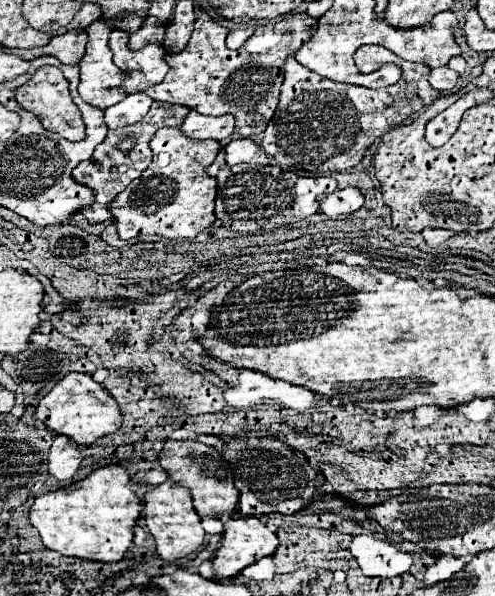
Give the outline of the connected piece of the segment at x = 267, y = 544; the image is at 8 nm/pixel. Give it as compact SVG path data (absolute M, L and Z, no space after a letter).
M243 517L243 519L231 519L225 523L223 535L221 535L221 545L215 551L215 559L213 559L213 567L215 567L215 579L231 579L235 577L241 569L245 569L247 565L269 557L275 553L279 545L279 539L275 533L271 533L257 517Z

